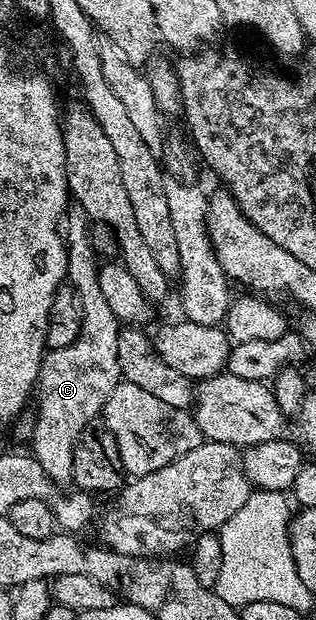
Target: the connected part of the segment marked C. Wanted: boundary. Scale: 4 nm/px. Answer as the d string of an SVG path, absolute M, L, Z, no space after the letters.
M77 202L71 203L64 217L66 280L78 295L82 307L82 329L72 346L55 348L43 355L36 385L38 417L34 420L34 428L32 427L32 455L55 485L69 485L73 481L76 442L82 431L93 420L99 419L100 413L105 409L106 399L122 380L118 361L120 321L116 314L112 314L112 306L108 306L104 290L100 290L100 260L94 257L89 226L91 227L86 211Z

